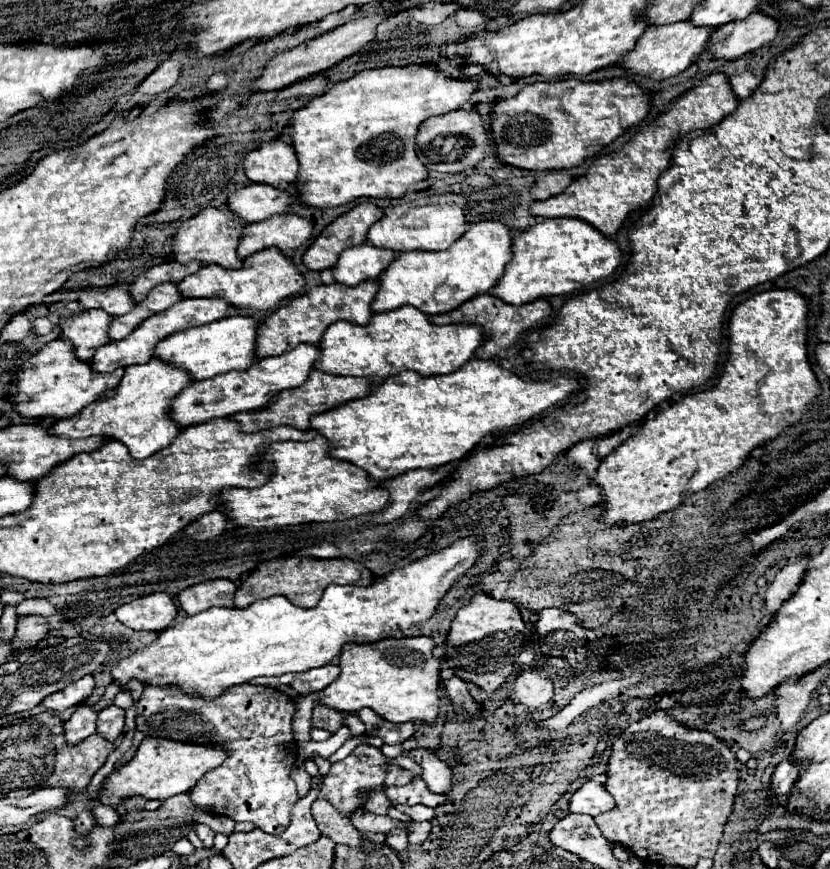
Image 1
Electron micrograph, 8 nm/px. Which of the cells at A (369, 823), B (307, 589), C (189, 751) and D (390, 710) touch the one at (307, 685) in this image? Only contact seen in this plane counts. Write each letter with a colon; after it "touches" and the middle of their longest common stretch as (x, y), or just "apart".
A: apart
B: apart
C: apart
D: touches (325, 686)

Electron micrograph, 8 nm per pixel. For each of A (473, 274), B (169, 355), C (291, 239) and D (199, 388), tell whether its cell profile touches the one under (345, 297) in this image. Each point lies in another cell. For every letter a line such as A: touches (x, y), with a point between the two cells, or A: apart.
A: touches (374, 297)
B: touches (254, 342)
C: apart
D: touches (287, 350)

